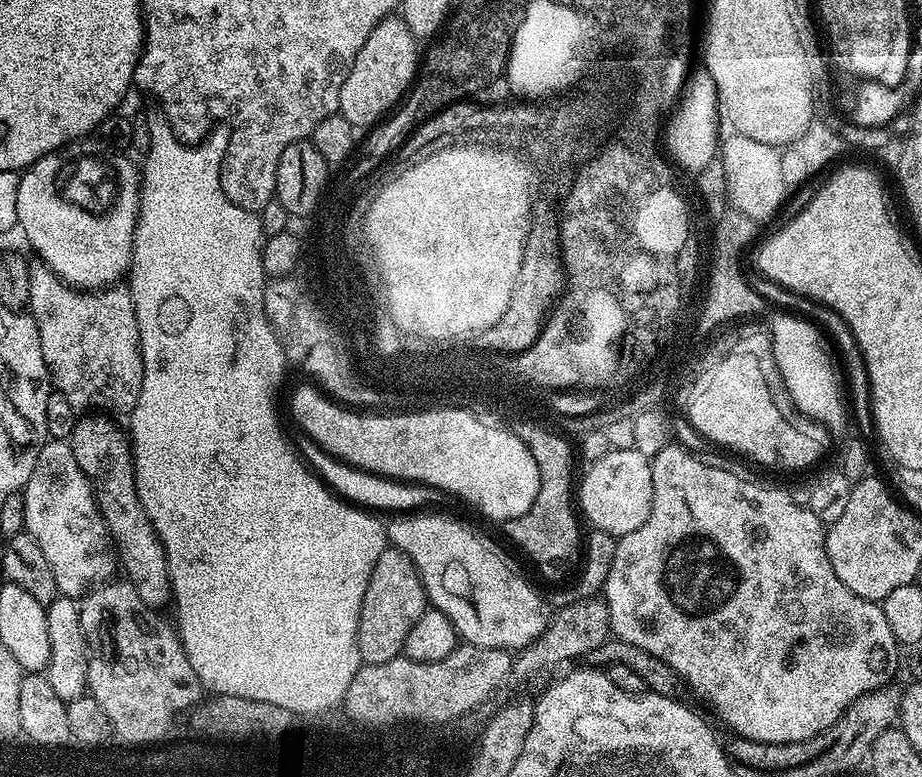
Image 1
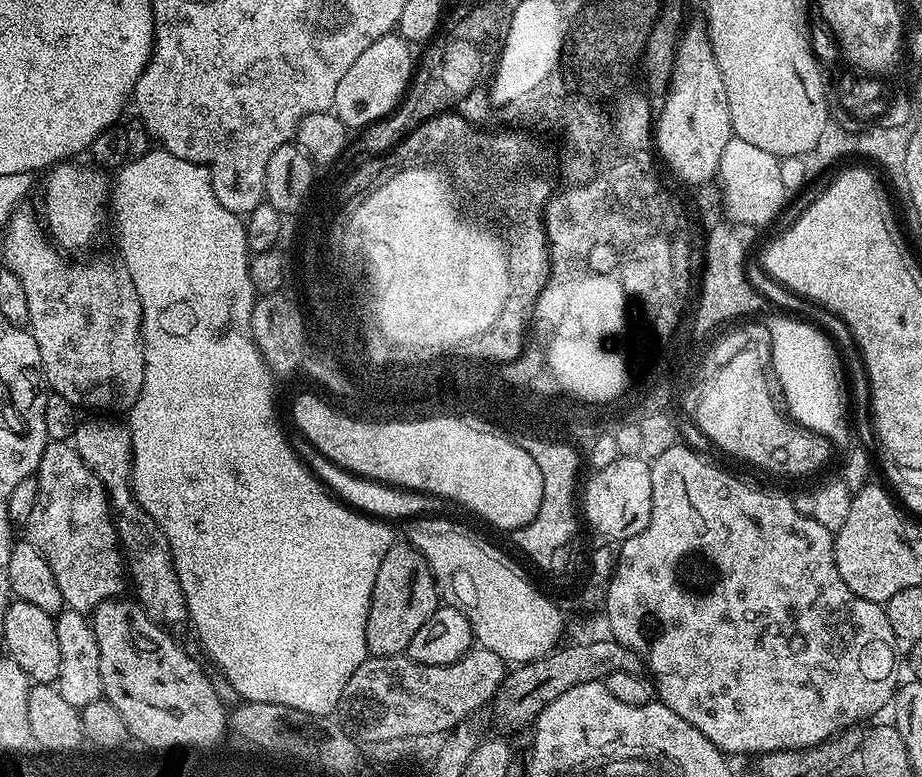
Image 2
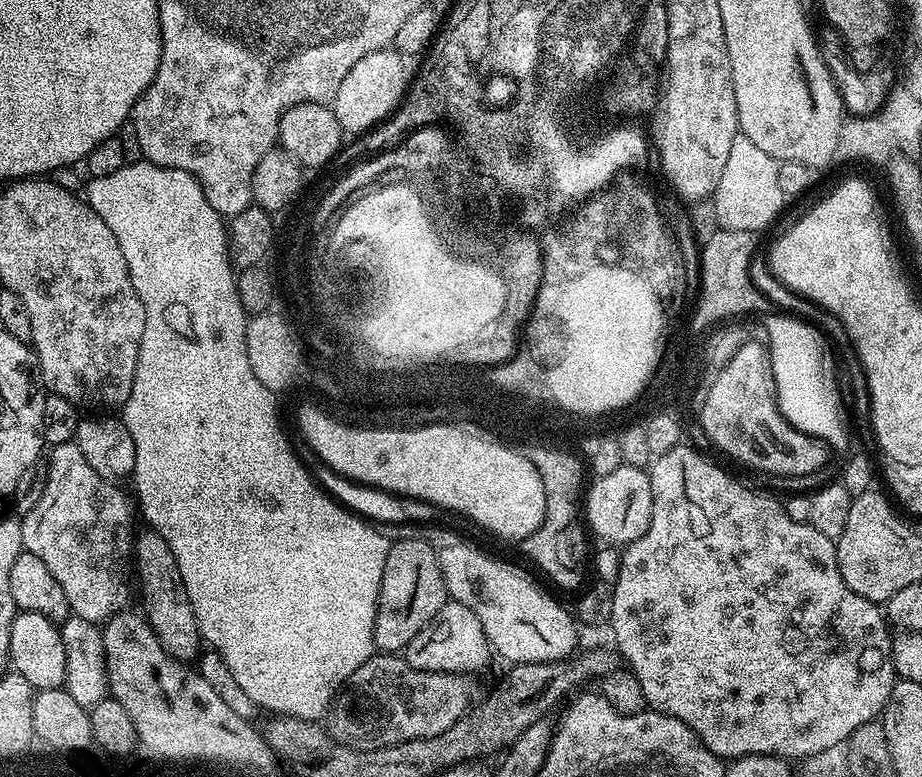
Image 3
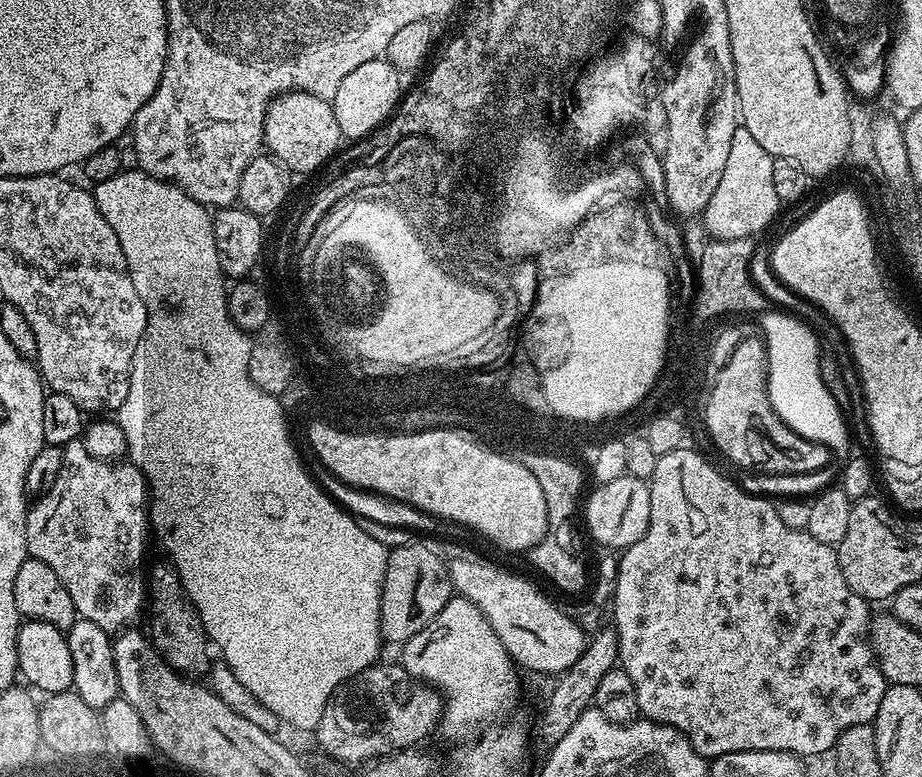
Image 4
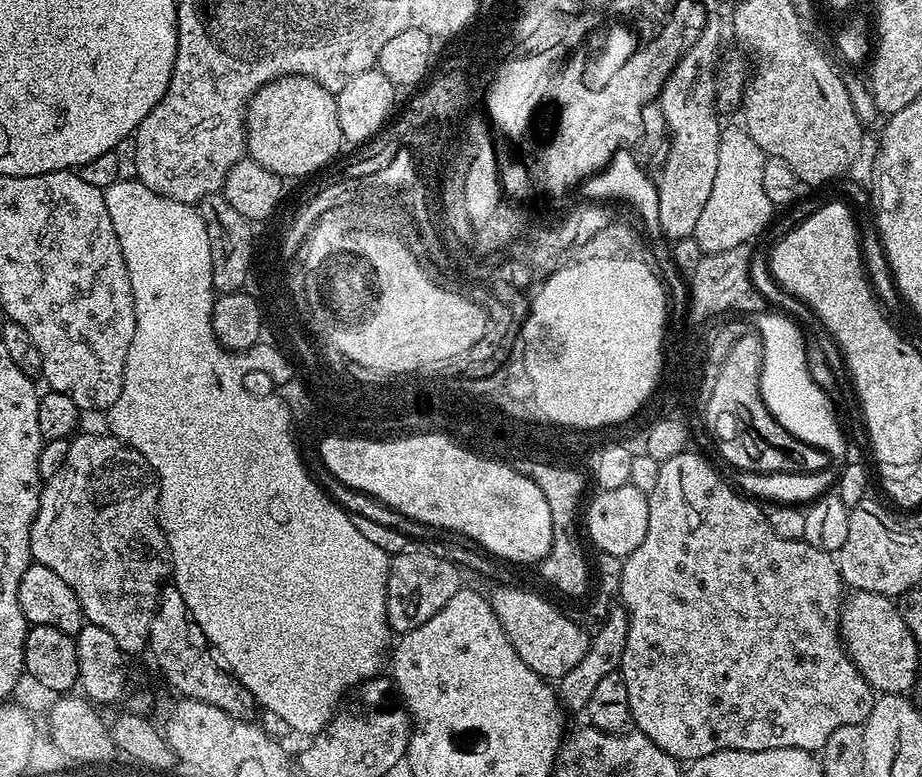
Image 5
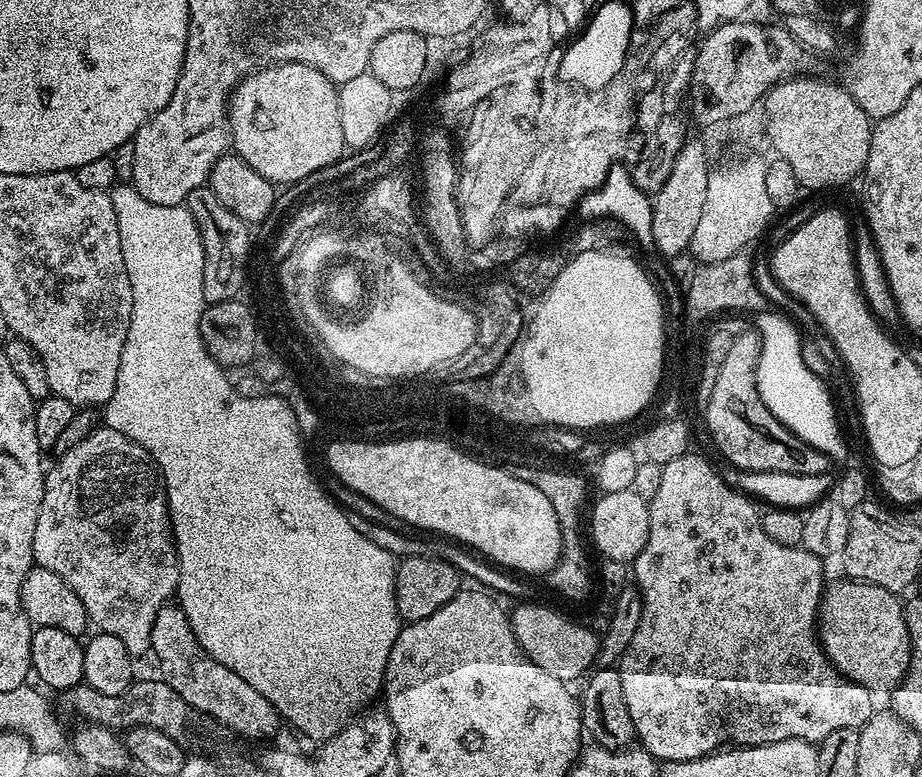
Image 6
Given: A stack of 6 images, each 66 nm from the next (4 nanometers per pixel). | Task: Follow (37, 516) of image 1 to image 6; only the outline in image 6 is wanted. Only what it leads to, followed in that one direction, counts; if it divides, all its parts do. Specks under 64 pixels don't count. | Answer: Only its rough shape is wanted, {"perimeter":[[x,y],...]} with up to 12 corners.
{"perimeter":[[97,427],[46,472],[32,559],[147,657],[180,577],[160,469]]}

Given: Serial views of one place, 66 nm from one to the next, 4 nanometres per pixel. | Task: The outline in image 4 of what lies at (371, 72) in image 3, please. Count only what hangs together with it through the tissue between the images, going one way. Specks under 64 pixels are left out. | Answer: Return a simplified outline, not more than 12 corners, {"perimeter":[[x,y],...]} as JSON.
{"perimeter":[[384,58],[346,74],[330,102],[345,141],[387,121],[401,73]]}

